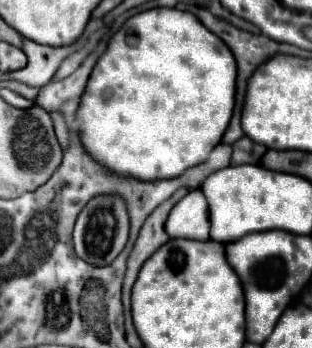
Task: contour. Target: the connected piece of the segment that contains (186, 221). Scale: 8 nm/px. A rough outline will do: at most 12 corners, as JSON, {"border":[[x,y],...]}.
{"border":[[191,190],[171,210],[171,238],[209,238],[207,198]]}

